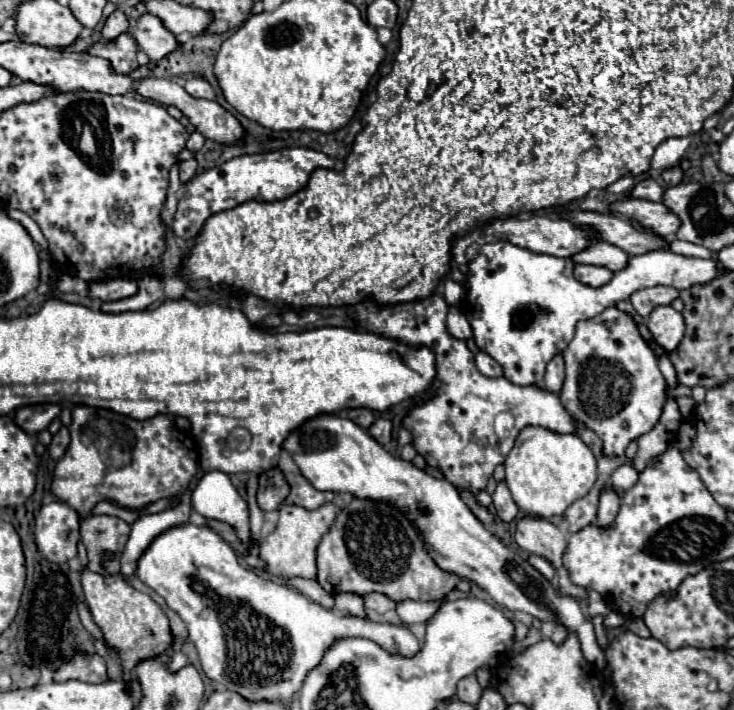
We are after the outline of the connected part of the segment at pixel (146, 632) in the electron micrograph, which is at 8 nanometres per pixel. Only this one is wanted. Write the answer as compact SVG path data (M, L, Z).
M88 569L82 573L82 589L94 623L100 627L106 645L118 653L122 665L136 665L171 647L170 621L162 607L148 593L134 589L120 575L102 575Z

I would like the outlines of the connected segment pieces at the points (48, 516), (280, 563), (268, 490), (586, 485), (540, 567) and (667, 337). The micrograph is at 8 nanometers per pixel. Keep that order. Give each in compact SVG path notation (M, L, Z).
M62 501L44 505L36 517L34 539L38 551L52 563L66 563L78 555L84 517Z
M334 503L322 505L318 509L304 509L298 505L282 505L278 509L280 521L276 529L262 539L262 545L258 547L260 557L268 563L268 573L274 577L304 577L304 579L316 579L316 551L320 539L330 531L338 507Z
M272 467L262 473L258 487L258 505L262 511L276 511L286 501L288 493L290 485L278 467Z
M526 427L516 437L506 463L506 485L518 509L528 517L562 515L574 501L586 497L598 481L598 465L590 447L576 435L560 435L542 427Z
M530 555L530 559L528 559L528 563L536 569L536 571L540 571L548 581L552 581L554 579L554 575L556 575L556 571L552 569L552 565L546 561L546 559L542 559L542 557L538 557L538 555Z
M664 305L654 309L654 313L650 313L648 317L648 329L652 331L654 341L664 349L664 351L674 351L684 337L684 317L682 313L678 313L674 307Z

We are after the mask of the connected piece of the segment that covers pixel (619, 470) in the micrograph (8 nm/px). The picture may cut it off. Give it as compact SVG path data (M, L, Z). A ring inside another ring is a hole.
M628 461L628 463L622 463L620 467L616 467L616 469L614 469L614 473L612 473L610 481L612 481L612 485L614 485L614 489L616 489L618 493L622 493L622 491L630 489L630 487L638 481L638 475L636 475L634 465L632 465L630 461Z

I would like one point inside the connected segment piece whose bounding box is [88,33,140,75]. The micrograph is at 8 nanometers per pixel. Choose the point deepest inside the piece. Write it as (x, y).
(122, 52)

